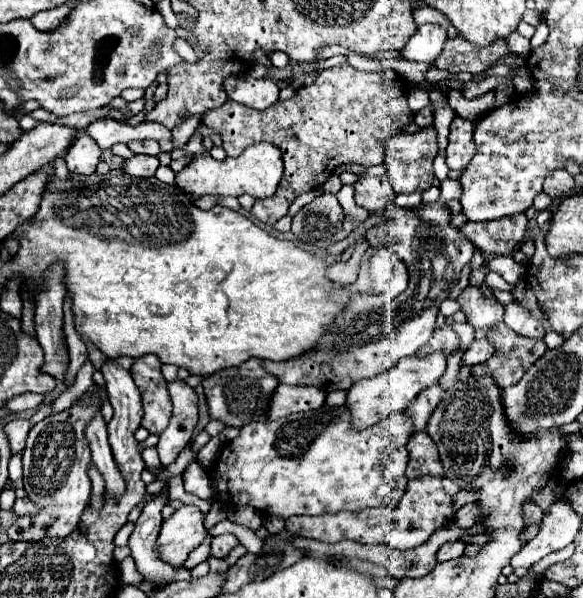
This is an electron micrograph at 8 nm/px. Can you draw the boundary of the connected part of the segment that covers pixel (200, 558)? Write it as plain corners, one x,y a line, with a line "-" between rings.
207,535
207,539
203,541
203,545
199,545
195,551
191,551
191,555
189,555
187,561
183,563
183,567
191,571
191,569
197,567
199,563
207,561
207,557
209,557
209,543
211,543
211,535

